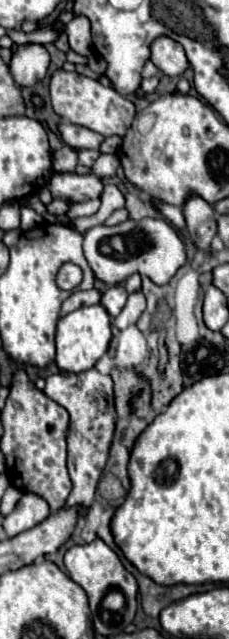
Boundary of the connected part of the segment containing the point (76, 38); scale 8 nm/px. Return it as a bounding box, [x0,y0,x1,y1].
[65,17,93,57]

